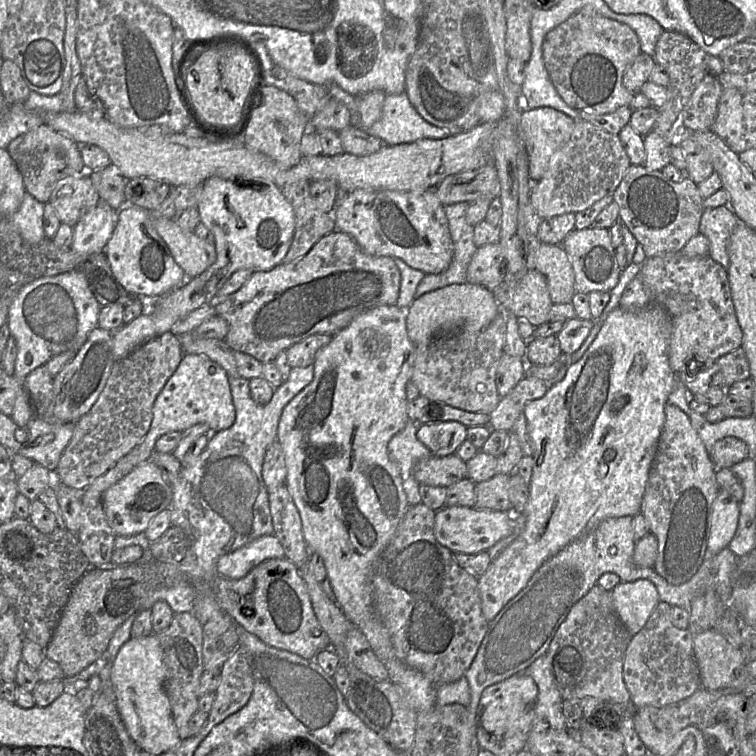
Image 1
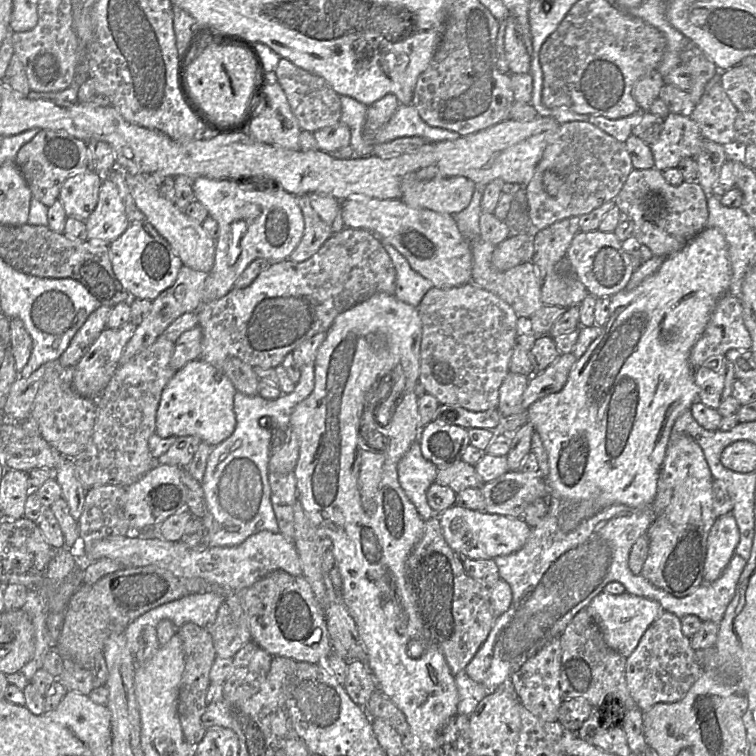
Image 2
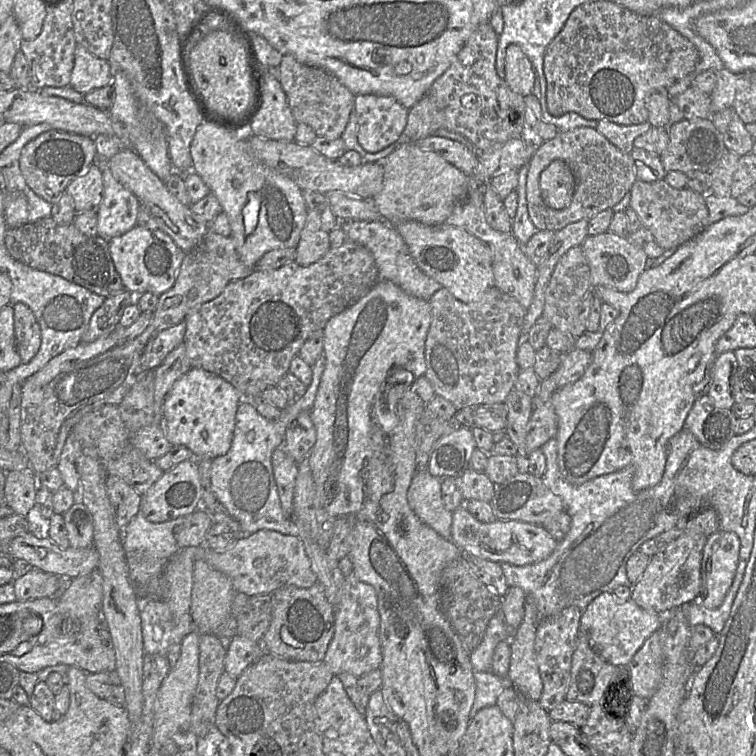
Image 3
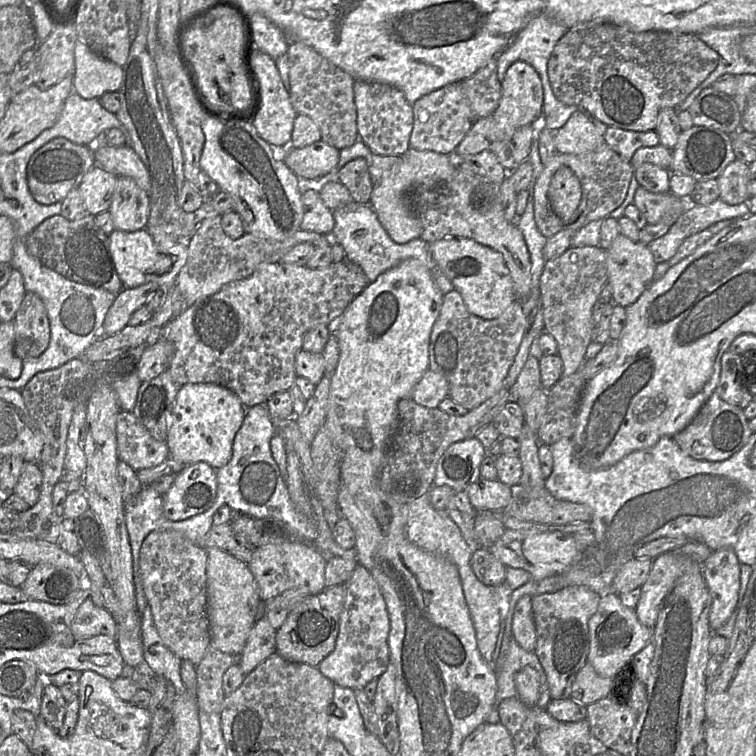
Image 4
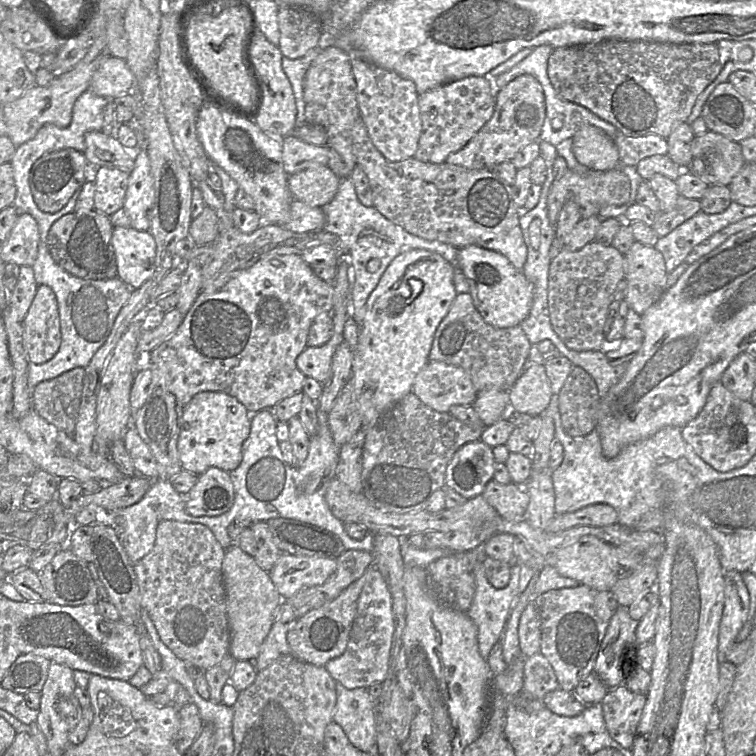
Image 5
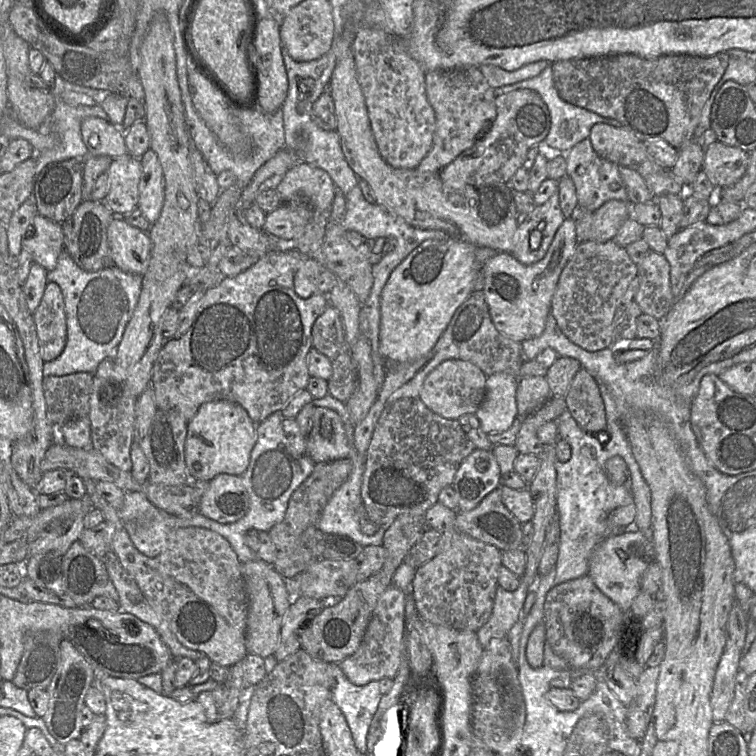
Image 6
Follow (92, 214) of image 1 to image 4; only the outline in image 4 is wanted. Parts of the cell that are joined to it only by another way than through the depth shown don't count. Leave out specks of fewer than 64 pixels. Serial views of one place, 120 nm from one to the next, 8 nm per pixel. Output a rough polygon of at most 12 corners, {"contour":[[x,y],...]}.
{"contour":[[117,178],[108,209],[115,230],[145,229],[149,194]]}

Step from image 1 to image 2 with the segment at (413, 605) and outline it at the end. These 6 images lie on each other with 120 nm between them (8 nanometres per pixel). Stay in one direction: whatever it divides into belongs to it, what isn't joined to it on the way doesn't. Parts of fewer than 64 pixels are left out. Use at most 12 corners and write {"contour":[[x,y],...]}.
{"contour":[[439,515],[406,562],[420,642],[451,673],[488,637],[489,589],[466,573]]}

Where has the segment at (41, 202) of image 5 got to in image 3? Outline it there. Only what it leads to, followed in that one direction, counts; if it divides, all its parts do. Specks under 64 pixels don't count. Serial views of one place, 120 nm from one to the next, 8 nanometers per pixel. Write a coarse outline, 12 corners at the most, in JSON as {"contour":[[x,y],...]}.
{"contour":[[50,130],[22,148],[28,187],[54,204],[96,159],[93,138]]}

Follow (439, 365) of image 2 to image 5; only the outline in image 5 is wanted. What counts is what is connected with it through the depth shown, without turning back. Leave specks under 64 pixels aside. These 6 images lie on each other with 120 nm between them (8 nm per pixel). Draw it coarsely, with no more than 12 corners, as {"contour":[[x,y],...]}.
{"contour":[[459,293],[428,359],[461,367],[478,393],[509,391],[531,343]]}

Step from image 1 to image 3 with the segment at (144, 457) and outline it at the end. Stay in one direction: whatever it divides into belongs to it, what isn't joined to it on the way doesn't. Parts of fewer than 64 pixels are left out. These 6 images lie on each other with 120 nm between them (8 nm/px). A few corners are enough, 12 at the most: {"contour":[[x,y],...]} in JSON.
{"contour":[[190,368],[165,397],[172,446],[212,460],[229,451],[242,400],[223,378]]}

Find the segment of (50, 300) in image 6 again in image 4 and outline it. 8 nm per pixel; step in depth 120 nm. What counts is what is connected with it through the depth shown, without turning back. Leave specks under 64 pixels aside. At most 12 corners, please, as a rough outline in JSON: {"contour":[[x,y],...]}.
{"contour":[[26,293],[14,318],[15,354],[40,356],[50,342],[42,299]]}

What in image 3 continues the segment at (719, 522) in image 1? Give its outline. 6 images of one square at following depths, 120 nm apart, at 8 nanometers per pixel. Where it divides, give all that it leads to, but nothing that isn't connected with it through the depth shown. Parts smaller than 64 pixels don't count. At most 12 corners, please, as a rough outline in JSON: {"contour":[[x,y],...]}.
{"contour":[[736,533],[707,537],[700,603],[718,608],[740,560]]}

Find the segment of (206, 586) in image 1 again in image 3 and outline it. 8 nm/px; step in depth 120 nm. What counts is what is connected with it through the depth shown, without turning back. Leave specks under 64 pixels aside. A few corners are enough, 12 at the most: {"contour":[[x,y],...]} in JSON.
{"contour":[[325,368],[278,420],[239,403],[231,447],[210,486],[241,535],[298,536],[272,467],[287,429],[310,411]]}

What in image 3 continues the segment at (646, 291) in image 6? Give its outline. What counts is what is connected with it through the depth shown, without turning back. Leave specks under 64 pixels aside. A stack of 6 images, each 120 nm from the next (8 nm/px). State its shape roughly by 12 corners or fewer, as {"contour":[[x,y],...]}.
{"contour":[[609,232],[580,247],[593,288],[633,291],[649,259]]}

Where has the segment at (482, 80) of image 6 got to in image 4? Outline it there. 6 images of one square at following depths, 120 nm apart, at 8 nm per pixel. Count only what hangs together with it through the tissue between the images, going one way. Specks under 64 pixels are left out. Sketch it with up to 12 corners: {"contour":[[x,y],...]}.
{"contour":[[462,81],[413,104],[410,147],[452,155],[476,119]]}

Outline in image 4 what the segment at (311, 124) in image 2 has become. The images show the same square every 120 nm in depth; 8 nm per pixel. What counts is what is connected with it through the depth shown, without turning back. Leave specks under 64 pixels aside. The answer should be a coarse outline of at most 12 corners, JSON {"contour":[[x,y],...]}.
{"contour":[[290,43],[290,100],[339,151],[358,137],[354,78]]}

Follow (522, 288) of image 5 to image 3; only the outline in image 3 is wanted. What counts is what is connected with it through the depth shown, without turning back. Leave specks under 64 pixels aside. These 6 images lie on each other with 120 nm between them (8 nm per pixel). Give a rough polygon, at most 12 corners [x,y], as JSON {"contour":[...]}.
{"contour":[[446,224],[394,226],[463,303],[494,287],[493,252]]}

